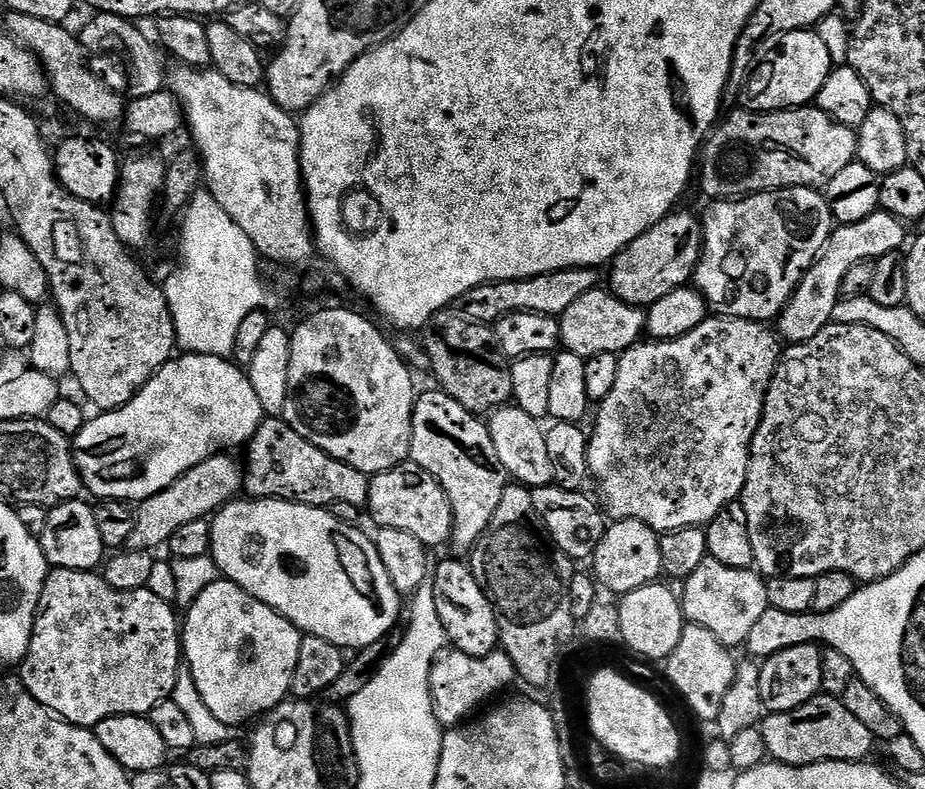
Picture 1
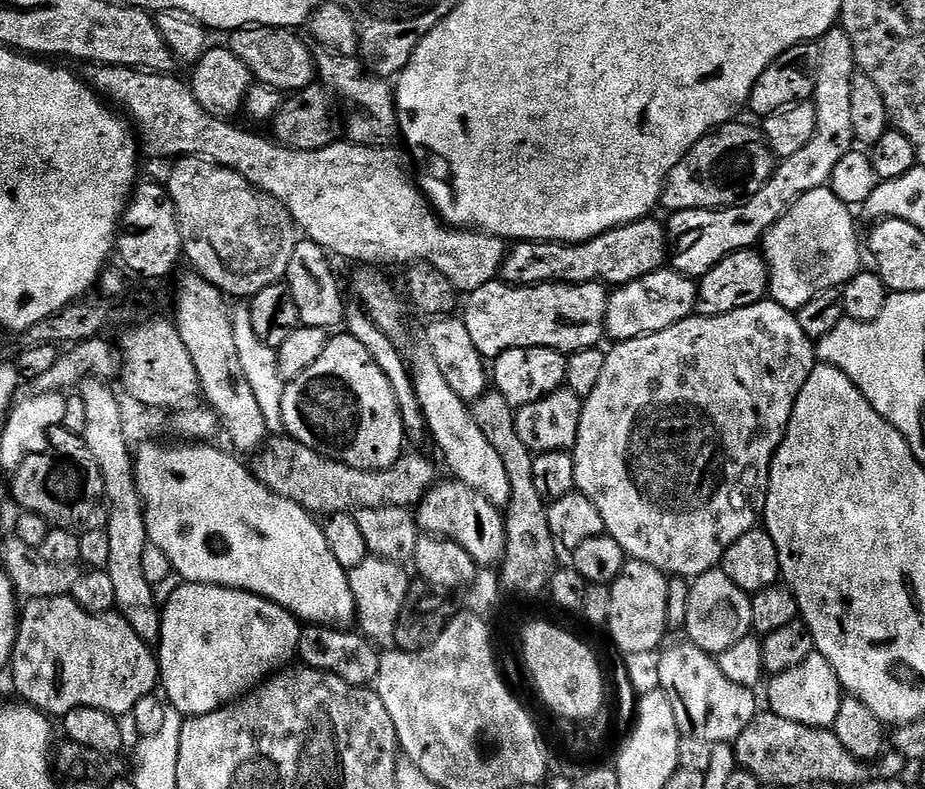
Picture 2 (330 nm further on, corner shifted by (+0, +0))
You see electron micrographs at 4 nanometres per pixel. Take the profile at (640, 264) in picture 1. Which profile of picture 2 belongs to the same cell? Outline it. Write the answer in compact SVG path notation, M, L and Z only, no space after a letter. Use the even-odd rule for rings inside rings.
M843 26L832 28L818 41L818 78L811 98L818 114L814 136L806 142L806 146L802 146L802 150L798 150L798 154L790 154L790 158L779 161L762 190L747 200L733 204L731 208L691 208L671 213L666 220L666 231L673 272L699 278L718 266L722 258L743 248L755 249L770 226L774 226L774 222L778 222L778 218L782 218L782 214L786 214L798 198L802 198L802 194L810 194L810 190L818 190L831 181L834 166L838 166L838 162L842 162L842 158L846 158L846 154L854 148L850 93L857 74L854 42L850 42L850 34L846 34Z

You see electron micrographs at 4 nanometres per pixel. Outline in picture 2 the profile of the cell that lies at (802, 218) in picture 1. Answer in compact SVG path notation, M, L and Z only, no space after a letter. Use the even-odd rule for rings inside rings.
M831 187L810 190L789 208L762 241L762 255L768 263L768 291L771 299L788 312L798 311L814 294L844 285L861 271L862 236L856 233L853 209L832 193Z

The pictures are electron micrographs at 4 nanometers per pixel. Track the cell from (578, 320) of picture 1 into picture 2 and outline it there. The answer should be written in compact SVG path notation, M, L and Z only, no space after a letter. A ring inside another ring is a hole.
M668 266L654 274L646 274L646 278L619 285L609 295L606 306L604 330L607 339L619 342L649 336L682 322L696 311L696 286L697 281L693 277L673 272Z

